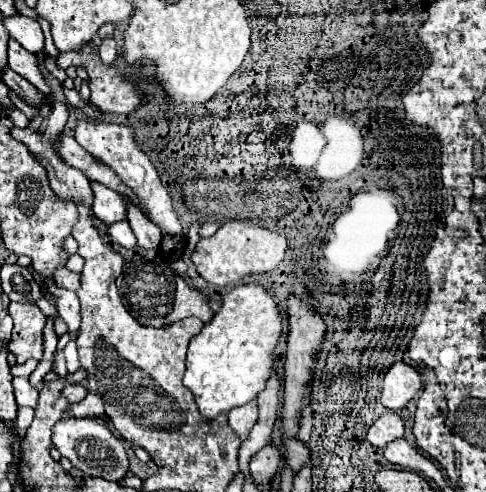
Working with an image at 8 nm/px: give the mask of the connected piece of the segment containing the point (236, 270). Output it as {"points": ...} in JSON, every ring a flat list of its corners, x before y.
{"points":[[229,220,219,228,215,236,201,238,201,242,191,254,191,262,195,264,199,276,203,276,209,284,235,286,241,284,249,274,263,274,275,270,275,266,285,258,285,252,287,240,283,234,261,228,253,222]]}

